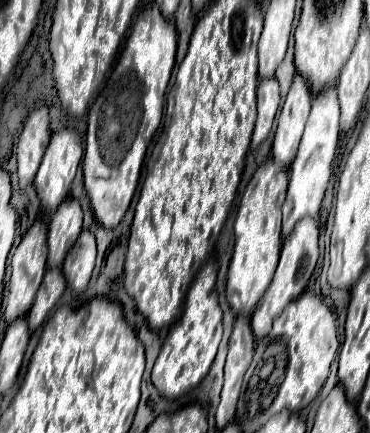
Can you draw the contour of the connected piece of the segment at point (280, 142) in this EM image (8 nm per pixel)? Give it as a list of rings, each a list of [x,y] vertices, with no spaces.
[[[295,75],[289,95],[285,99],[285,105],[277,119],[277,131],[275,131],[273,149],[271,149],[273,161],[281,163],[285,169],[289,169],[291,161],[295,159],[309,111],[311,111],[309,85],[301,75]]]

